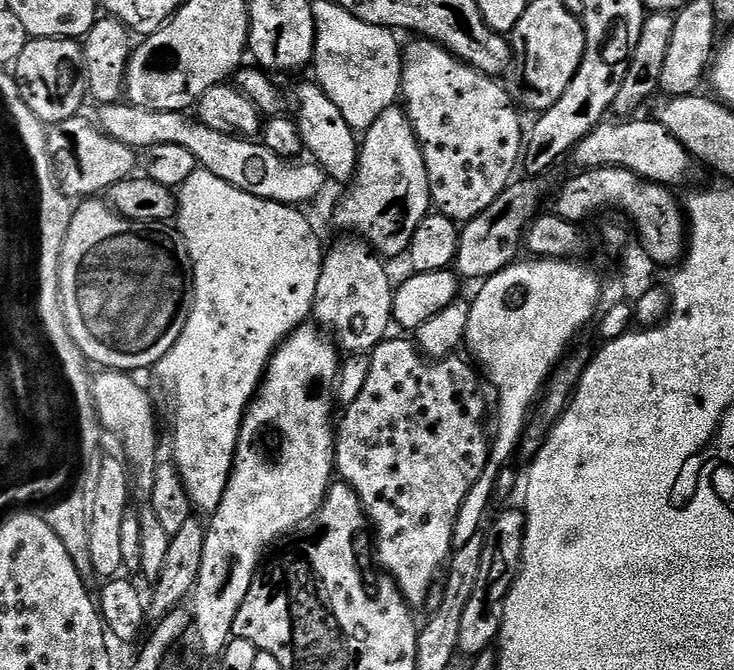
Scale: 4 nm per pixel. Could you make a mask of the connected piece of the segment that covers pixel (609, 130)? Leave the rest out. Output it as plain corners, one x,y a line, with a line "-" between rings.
620,118
611,124
600,124
582,142
578,142
574,149
574,157
581,165
581,169
590,168
625,168
638,174
643,180
651,184
662,184
673,190
679,189
679,184
688,180
692,172
694,157
691,152
666,130
655,118

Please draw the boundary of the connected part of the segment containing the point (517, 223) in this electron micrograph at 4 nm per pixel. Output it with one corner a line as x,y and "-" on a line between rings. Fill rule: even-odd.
527,179
509,184
492,206
483,211
478,218
469,220
463,225
454,265
463,279
485,280
517,261
519,257
517,254
522,250
523,238
528,227
539,215
538,208
542,202
540,182

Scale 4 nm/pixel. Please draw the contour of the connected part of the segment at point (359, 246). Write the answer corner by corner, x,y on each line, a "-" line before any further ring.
360,238
348,239
327,249
312,303
312,316
321,329
331,333
345,353
368,354
389,335
388,327
393,327
394,281
384,269
385,261
369,243

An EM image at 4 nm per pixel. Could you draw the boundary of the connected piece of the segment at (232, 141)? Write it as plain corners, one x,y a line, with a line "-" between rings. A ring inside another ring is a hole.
127,102
101,104
98,111
100,113
94,116
95,123
110,138
137,150
154,146
182,146
185,150
190,150
190,154
194,154
199,167
222,178
222,182
230,182
230,186
263,200
305,206
326,185
324,169
319,164
300,164
295,159
280,157
263,142
210,130
210,126
201,124
199,119
183,112
159,112

